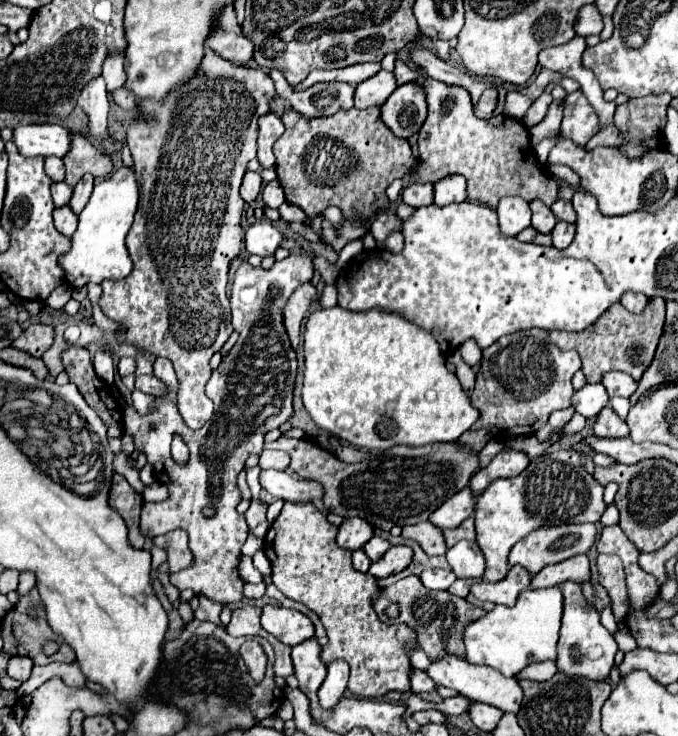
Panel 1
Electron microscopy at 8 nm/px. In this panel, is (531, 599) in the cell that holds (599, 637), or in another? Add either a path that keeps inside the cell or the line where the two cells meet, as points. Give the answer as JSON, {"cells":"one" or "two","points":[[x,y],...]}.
{"cells":"two","points":[[556,660],[558,656],[558,651],[556,651],[556,649],[560,638],[560,627],[562,624],[563,615],[563,593],[560,585]]}

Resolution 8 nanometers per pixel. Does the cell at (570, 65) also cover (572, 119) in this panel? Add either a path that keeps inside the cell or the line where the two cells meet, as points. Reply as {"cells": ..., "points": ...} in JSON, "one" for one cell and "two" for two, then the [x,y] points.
{"cells":"two","points":[[581,89],[585,93],[585,96],[589,99],[589,102],[591,103],[591,106],[594,108],[595,112],[598,114],[602,127]]}

